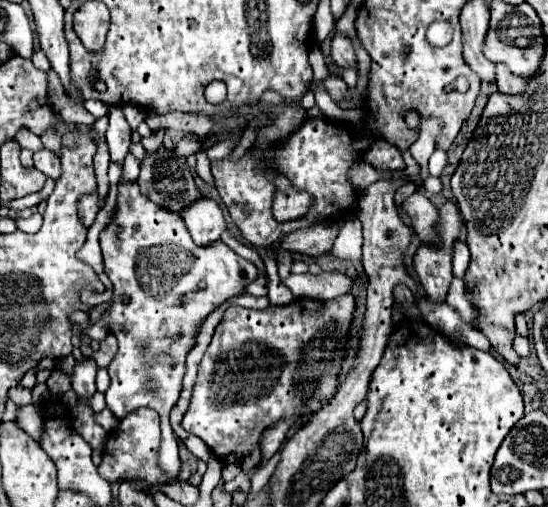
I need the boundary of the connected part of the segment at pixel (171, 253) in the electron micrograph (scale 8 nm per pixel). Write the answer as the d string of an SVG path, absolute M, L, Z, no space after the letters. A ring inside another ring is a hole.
M122 181L118 185L116 211L110 223L100 233L100 247L104 255L104 273L112 281L112 299L106 307L108 327L110 333L118 339L118 353L110 363L112 383L106 391L106 403L118 419L124 419L138 407L150 407L160 415L162 445L158 461L168 471L170 481L176 481L180 457L176 451L178 441L170 427L168 415L182 391L182 379L186 375L186 355L194 349L198 327L204 323L204 319L228 299L244 295L246 285L258 279L258 267L252 261L236 255L222 241L210 243L210 247L198 247L186 231L182 217L172 215L164 207L152 203L146 195L142 195L136 181ZM120 297L128 297L130 301L122 303Z

